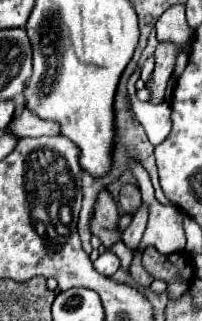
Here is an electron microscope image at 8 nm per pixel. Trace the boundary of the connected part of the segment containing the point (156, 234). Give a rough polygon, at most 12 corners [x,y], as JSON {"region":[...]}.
{"region":[[147,171],[131,173],[149,203],[149,223],[139,244],[163,255],[185,247],[181,209],[157,203]]}

